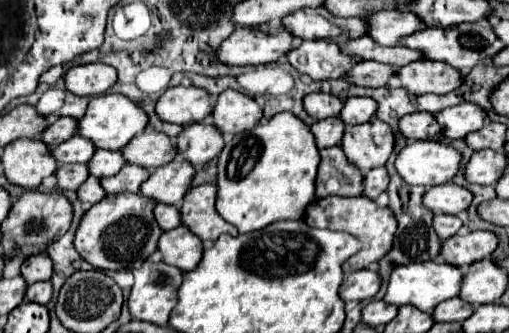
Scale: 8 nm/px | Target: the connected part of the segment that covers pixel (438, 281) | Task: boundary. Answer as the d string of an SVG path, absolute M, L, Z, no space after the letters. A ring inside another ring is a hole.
M440 259L400 265L400 269L392 271L384 301L390 303L390 305L396 305L396 307L414 305L424 313L432 313L432 309L438 303L460 295L460 281L462 279L464 279L464 273L456 265L448 265L446 261L440 261Z

